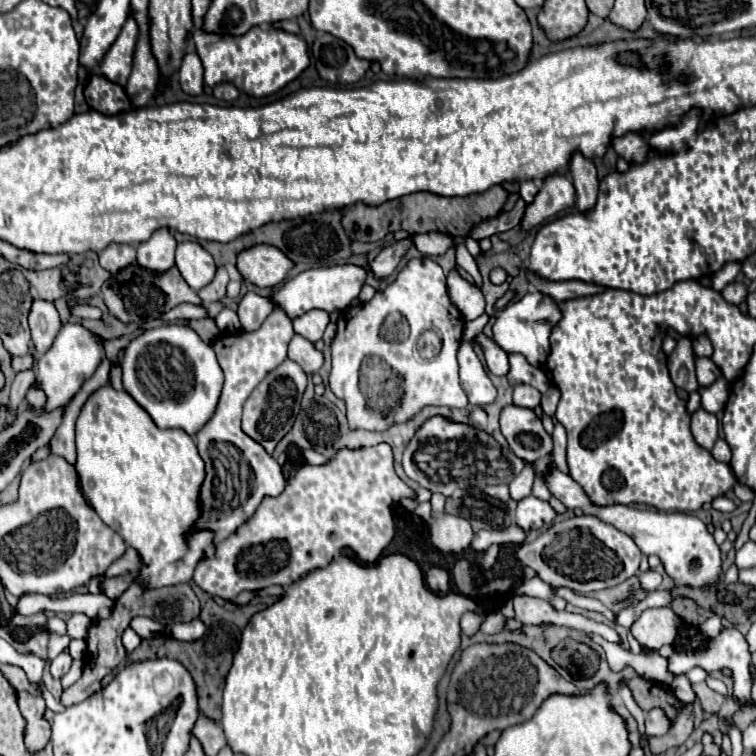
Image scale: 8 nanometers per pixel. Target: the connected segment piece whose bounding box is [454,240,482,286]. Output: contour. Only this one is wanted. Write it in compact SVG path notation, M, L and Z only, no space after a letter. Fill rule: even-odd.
M454 240L454 250L456 250L456 264L462 266L462 268L474 278L474 284L476 284L476 286L482 286L480 272L478 272L478 268L476 268L476 262L474 262L472 254L468 252L464 240Z

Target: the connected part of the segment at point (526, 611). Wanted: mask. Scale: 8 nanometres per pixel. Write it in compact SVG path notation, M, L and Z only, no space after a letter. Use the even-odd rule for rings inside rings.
M514 596L514 610L516 620L522 624L538 626L538 624L566 624L578 628L578 616L568 614L564 610L556 610L546 600L528 598L528 596Z

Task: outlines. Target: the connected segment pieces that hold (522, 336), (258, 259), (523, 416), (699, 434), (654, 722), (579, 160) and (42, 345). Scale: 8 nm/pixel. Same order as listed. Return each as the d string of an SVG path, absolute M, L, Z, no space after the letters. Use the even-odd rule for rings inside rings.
M532 290L532 292L524 294L522 298L510 302L504 310L500 310L496 314L496 320L492 324L492 340L508 354L508 336L512 336L510 338L512 352L526 356L526 360L534 368L542 368L546 362L546 356L550 352L548 338L550 338L552 326L556 326L558 322L560 322L560 304L552 296Z
M268 244L248 248L238 256L238 270L244 280L260 288L278 286L292 266L294 262L282 250L276 250L276 246Z
M514 404L502 408L500 430L512 452L522 460L536 462L552 450L552 438L546 434L540 418L528 408Z
M698 408L694 414L692 414L692 436L694 440L710 450L718 438L718 418L716 414L712 412L706 412L704 408Z
M654 708L646 714L646 736L662 736L670 728L666 714L660 708Z
M574 154L570 162L570 174L572 174L572 184L576 188L576 206L580 212L588 212L596 206L596 196L598 196L598 176L596 176L596 166L592 160L584 158L582 154Z
M34 300L30 316L28 316L28 322L30 322L32 342L34 342L36 354L40 356L40 354L44 354L52 346L56 334L62 328L58 310L56 310L56 306L52 302Z

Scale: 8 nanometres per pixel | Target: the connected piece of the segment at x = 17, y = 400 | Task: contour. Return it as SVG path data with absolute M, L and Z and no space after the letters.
M34 370L18 372L18 376L14 378L12 388L10 388L10 414L12 414L12 416L18 414L18 408L20 408L20 404L24 402L26 390L28 390L28 386L32 386L34 380L36 380L36 372L34 372Z

